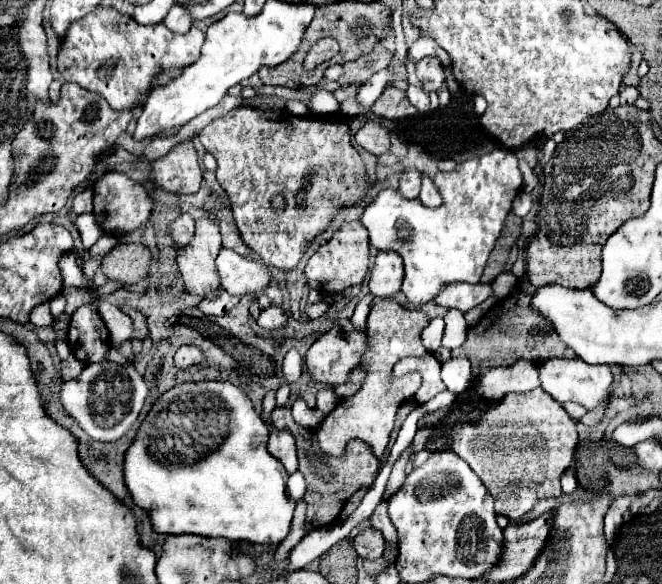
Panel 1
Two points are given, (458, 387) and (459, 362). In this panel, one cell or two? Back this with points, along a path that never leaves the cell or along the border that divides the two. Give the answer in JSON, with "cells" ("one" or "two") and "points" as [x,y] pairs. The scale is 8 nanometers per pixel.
{"cells":"one","points":[[454,375]]}

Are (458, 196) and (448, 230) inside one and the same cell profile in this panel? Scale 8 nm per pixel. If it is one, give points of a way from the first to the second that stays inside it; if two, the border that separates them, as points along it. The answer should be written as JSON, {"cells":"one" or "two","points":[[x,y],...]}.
{"cells":"one","points":[[450,214]]}

